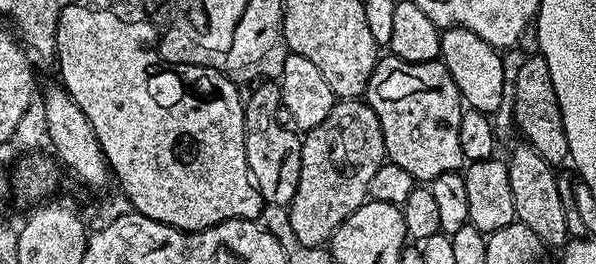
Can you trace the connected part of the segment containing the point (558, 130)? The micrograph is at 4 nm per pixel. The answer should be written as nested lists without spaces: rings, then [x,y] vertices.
[[[533,54],[518,68],[518,73],[512,76],[512,100],[514,96],[514,124],[523,141],[540,154],[550,165],[567,163],[570,160],[568,150],[568,134],[564,134],[564,118],[560,114],[560,102],[556,98],[556,86],[552,86],[552,73],[548,70],[548,62],[541,54]]]

